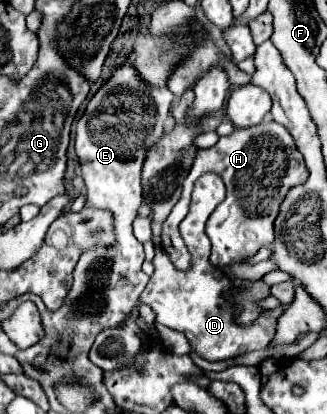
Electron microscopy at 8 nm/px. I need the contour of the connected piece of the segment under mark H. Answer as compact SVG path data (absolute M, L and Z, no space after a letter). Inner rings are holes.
M261 122L257 126L251 126L249 130L235 130L229 136L221 136L215 146L211 146L207 150L197 150L193 166L191 166L191 170L183 182L181 200L175 204L175 208L171 210L167 220L163 222L163 236L161 236L163 238L163 244L161 244L163 250L167 252L167 256L175 264L175 268L181 268L181 270L189 268L191 256L187 252L187 246L185 246L181 234L179 234L179 222L187 214L189 200L191 200L191 188L193 188L195 180L205 172L217 172L225 180L225 186L227 186L227 198L217 206L213 216L209 217L208 227L206 227L206 234L211 241L209 262L213 266L229 266L229 264L241 262L241 258L255 254L261 246L267 246L273 240L273 218L277 216L281 198L285 198L289 186L301 184L305 180L305 166L301 166L301 154L297 152L297 146L295 146L291 134L285 130L285 126L281 126L277 122Z

